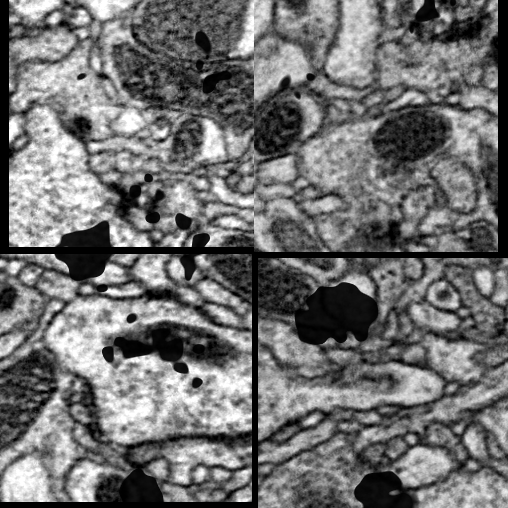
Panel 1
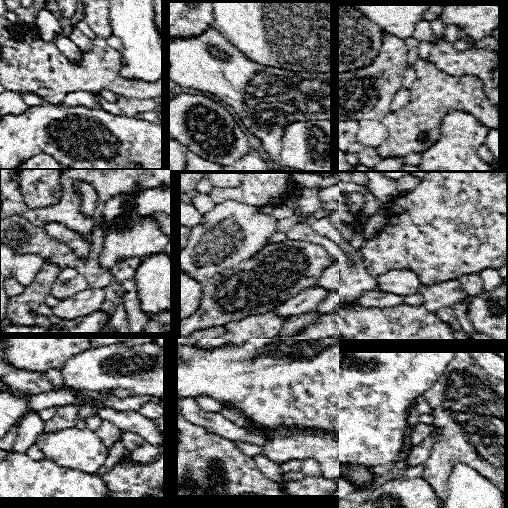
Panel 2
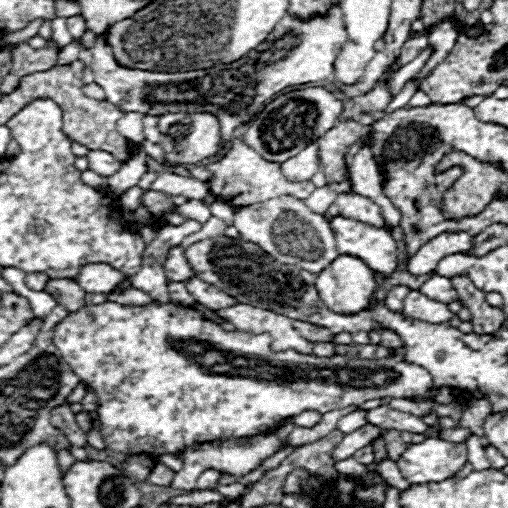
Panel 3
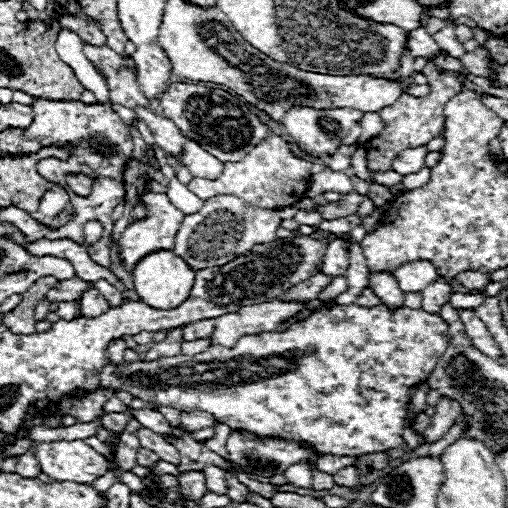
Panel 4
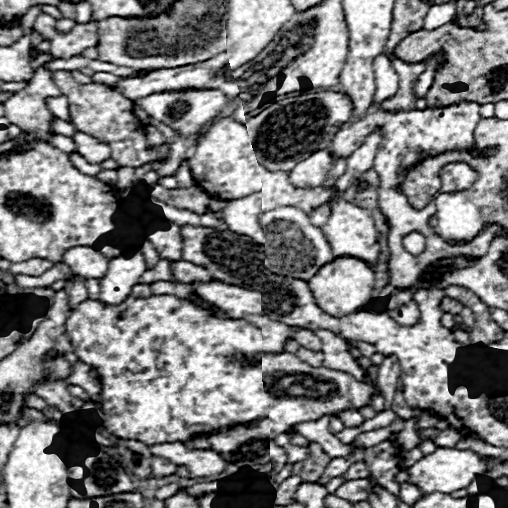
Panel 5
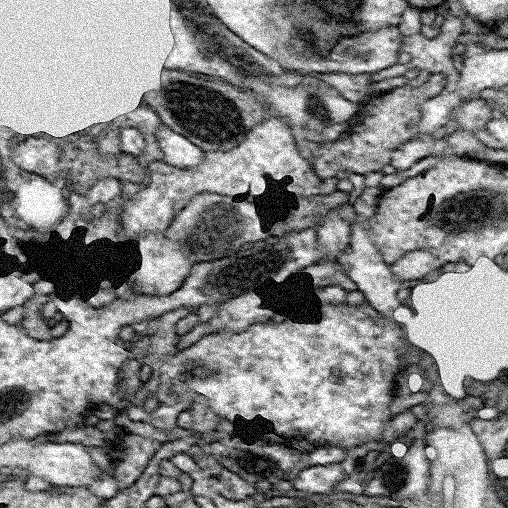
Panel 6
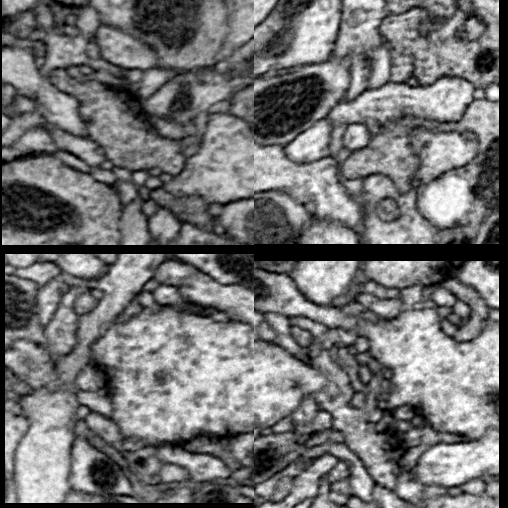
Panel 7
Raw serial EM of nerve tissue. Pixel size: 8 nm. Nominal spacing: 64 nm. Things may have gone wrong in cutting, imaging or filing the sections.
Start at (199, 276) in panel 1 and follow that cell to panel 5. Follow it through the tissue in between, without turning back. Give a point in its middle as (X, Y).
(165, 236)

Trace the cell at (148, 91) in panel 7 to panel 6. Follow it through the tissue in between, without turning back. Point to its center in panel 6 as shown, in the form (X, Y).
(346, 81)

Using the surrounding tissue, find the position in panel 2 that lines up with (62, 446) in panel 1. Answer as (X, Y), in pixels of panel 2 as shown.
(437, 466)

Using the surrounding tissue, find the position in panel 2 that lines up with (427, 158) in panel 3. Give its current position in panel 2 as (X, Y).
(72, 156)

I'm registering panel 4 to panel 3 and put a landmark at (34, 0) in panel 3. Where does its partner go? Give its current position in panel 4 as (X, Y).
(473, 0)

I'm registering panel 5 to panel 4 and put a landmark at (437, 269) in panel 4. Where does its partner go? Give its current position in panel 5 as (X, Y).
(70, 258)

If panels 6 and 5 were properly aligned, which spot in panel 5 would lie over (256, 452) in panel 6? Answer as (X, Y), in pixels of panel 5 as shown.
(262, 435)

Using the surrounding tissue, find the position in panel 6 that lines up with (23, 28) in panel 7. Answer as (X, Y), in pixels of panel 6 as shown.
(474, 31)

